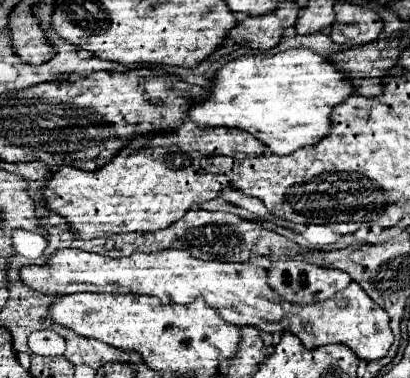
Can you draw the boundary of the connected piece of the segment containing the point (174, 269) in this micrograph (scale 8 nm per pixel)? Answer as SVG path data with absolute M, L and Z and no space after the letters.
M61 249L49 265L23 267L21 281L47 293L137 293L155 295L163 305L177 303L187 305L195 297L205 297L207 305L217 309L223 319L237 327L251 325L267 333L289 331L301 339L307 349L317 349L329 343L347 345L363 361L375 361L389 353L393 345L393 331L389 327L389 315L381 309L357 283L335 293L331 299L313 305L295 305L283 301L267 283L267 271L259 265L223 263L193 259L189 253L169 249L159 253L133 253L131 257L111 259L81 249Z

